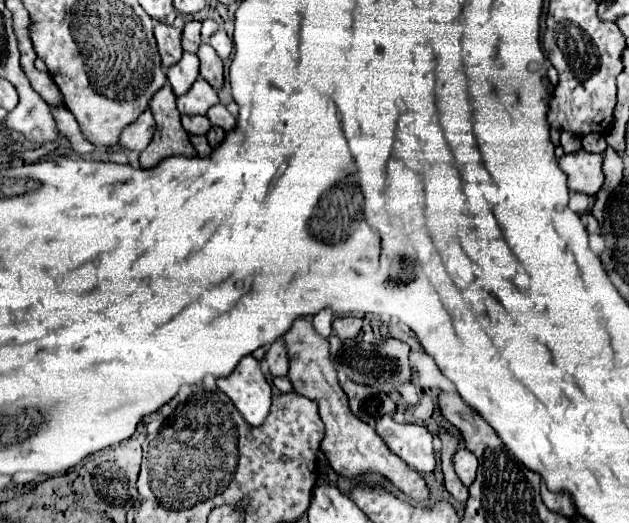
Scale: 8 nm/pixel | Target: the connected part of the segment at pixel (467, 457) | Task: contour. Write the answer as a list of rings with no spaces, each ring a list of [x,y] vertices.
[[[458,449],[458,453],[454,455],[454,469],[456,469],[456,475],[460,477],[460,481],[468,487],[474,477],[476,477],[476,469],[478,469],[478,461],[476,457],[468,451],[468,449]]]

